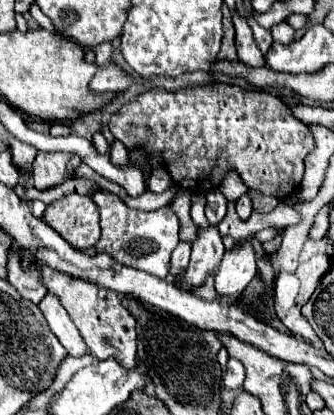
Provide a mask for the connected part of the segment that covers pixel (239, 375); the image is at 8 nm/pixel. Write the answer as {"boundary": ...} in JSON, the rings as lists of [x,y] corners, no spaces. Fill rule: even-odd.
{"boundary":[[[229,358],[227,370],[223,376],[223,388],[237,390],[243,386],[243,382],[245,382],[245,366],[237,358]]]}

